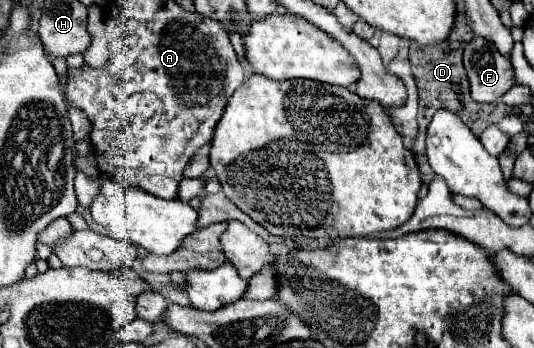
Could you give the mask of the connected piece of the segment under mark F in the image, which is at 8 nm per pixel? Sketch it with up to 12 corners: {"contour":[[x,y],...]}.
{"contour":[[475,37],[463,51],[471,97],[495,103],[513,87],[513,67]]}

